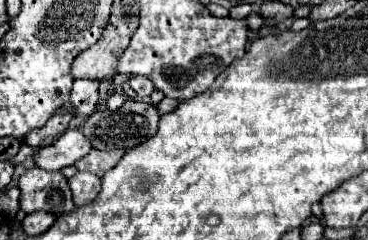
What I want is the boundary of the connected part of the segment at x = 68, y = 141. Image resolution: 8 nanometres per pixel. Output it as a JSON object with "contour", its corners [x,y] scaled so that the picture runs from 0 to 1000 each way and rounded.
{"contour":[[[182,538],[171,563],[149,579],[149,596],[106,613],[90,638],[90,671],[101,696],[122,713],[160,713],[171,696],[198,688],[220,654],[247,629],[247,596],[215,538]]]}

